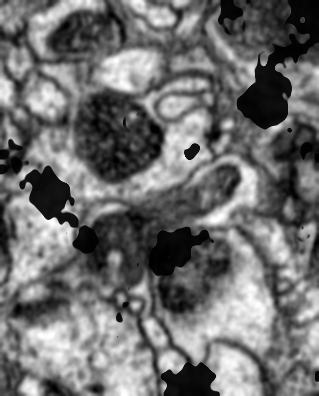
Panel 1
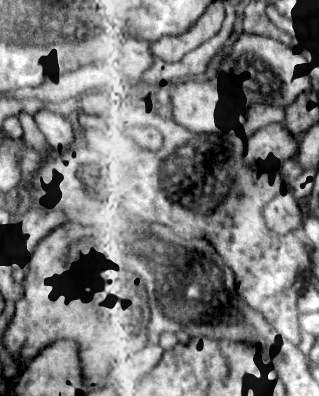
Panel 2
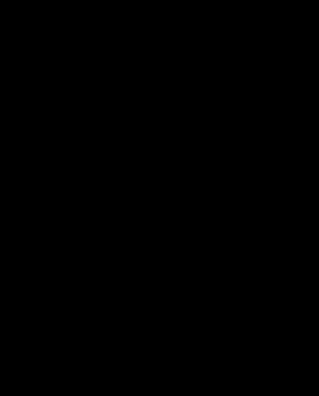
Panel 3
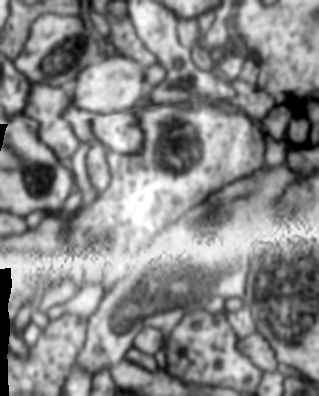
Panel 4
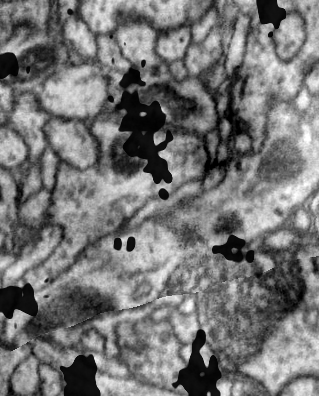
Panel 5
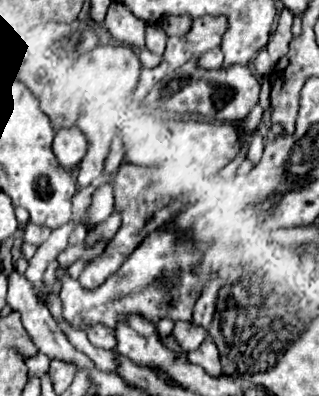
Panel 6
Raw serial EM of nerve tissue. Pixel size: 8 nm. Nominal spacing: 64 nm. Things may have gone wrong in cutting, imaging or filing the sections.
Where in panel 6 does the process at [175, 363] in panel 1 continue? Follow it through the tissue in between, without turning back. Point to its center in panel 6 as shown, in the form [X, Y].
[207, 357]

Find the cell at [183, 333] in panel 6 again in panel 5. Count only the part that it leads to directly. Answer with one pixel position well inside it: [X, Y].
[186, 328]

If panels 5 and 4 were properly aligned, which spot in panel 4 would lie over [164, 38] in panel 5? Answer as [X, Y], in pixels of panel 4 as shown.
[186, 30]

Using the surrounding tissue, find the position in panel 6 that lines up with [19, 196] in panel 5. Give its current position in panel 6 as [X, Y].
[73, 191]

